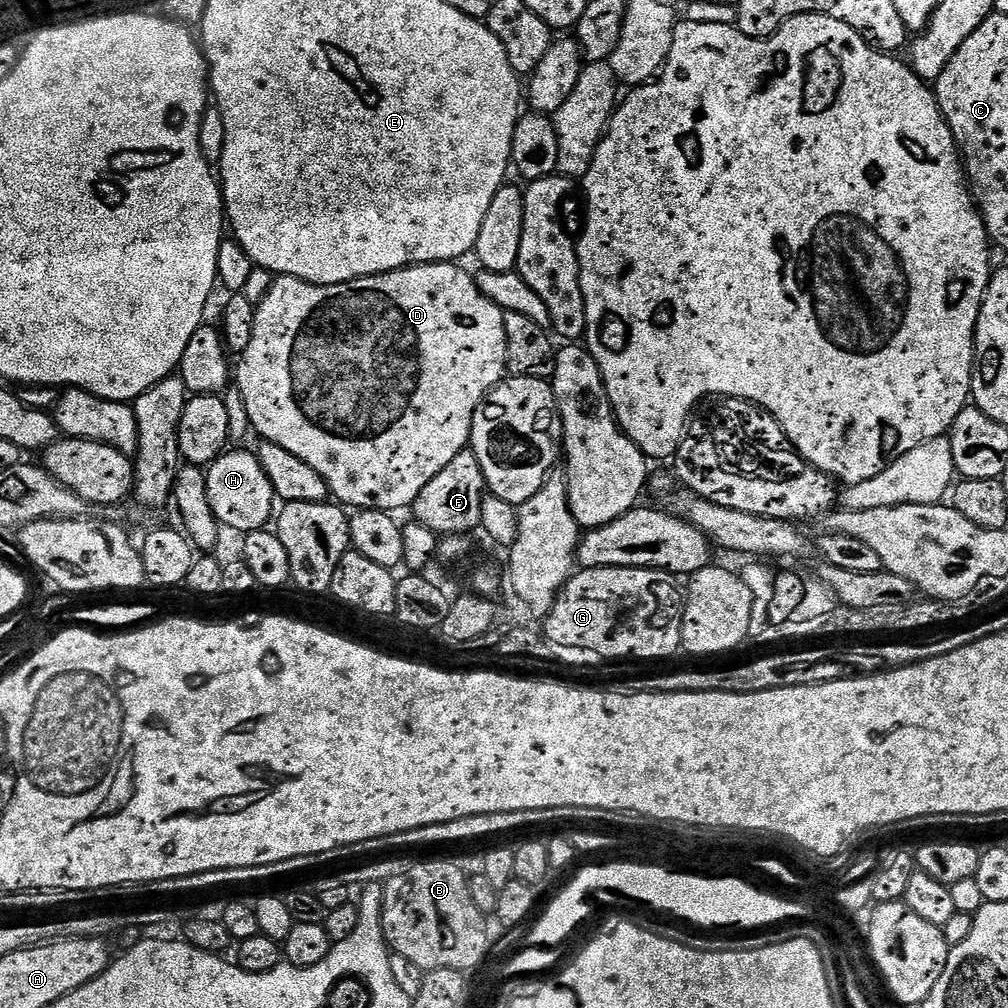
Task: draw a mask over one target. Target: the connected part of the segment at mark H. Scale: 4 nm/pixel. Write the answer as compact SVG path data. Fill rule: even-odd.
M225 451L213 464L207 465L206 490L209 494L210 509L216 515L219 525L225 529L233 528L240 532L239 534L267 529L278 508L276 490L255 451L232 451Z

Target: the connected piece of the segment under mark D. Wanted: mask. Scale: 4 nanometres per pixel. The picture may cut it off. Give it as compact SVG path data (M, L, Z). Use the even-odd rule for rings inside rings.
M416 262L407 268L383 272L351 280L345 284L311 284L293 276L276 276L266 298L256 305L254 338L250 346L239 357L240 365L234 368L234 384L240 387L244 399L244 412L256 427L261 441L282 446L294 458L302 458L306 466L314 466L328 483L328 491L341 505L352 510L368 509L391 514L411 509L413 502L426 490L426 482L458 454L469 447L472 438L472 416L484 397L505 379L508 372L508 347L504 312L490 298L486 298L483 287L456 262Z

